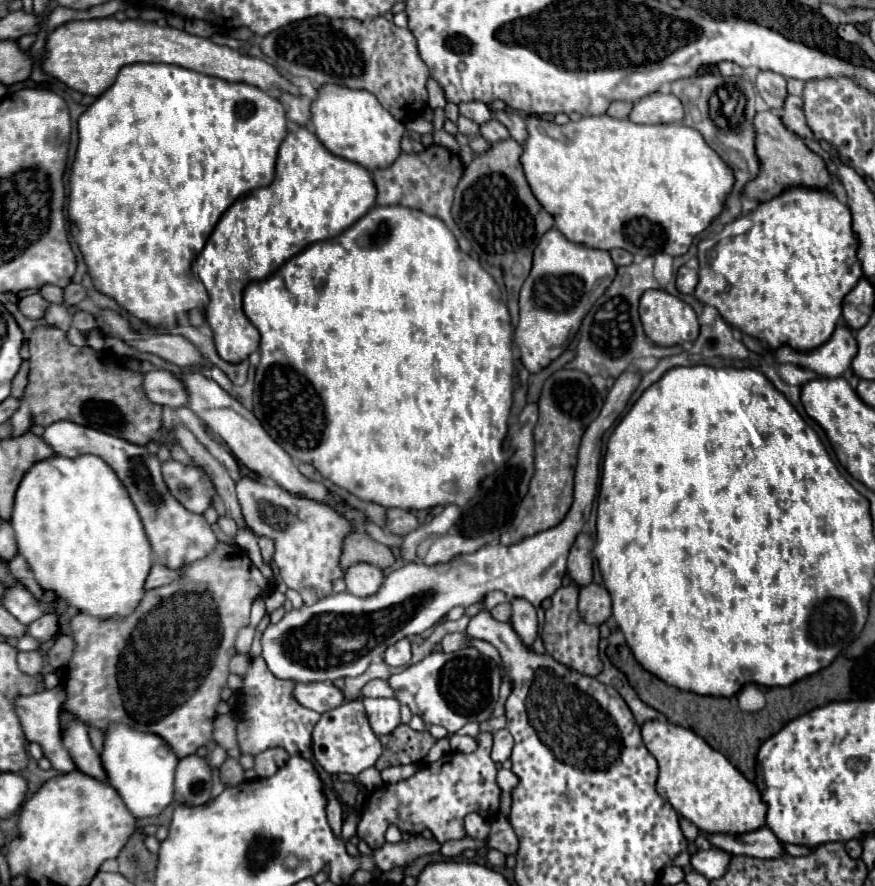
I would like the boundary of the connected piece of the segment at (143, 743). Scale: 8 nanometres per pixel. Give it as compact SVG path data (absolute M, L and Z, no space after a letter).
M111 724L105 734L101 762L109 776L109 784L119 792L135 818L159 816L173 802L173 776L179 758L163 738L131 730L125 724Z

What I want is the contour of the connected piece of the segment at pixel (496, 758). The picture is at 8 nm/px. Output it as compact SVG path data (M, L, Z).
M507 728L499 730L493 734L493 750L491 750L491 760L493 762L505 762L511 756L513 750L513 736Z

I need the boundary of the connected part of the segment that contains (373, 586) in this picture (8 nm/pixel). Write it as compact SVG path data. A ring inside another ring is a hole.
M355 564L355 566L349 566L345 572L347 590L361 598L373 596L373 592L381 588L381 580L385 580L383 572L371 564Z

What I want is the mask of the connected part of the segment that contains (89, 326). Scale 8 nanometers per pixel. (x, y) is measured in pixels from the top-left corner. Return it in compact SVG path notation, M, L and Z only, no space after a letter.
M77 310L75 316L73 316L73 328L77 328L81 334L89 334L93 328L97 326L95 322L95 316L89 314L89 312L83 312L83 310Z

